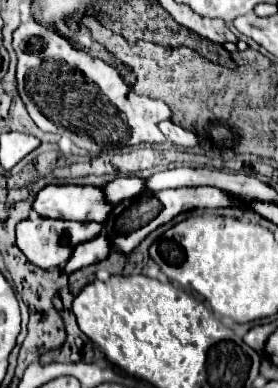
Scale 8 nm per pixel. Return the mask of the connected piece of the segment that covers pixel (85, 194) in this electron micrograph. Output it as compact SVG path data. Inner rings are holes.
M47 185L43 187L33 209L37 215L47 219L71 219L71 221L107 221L111 205L103 199L101 187L79 187L79 185Z

